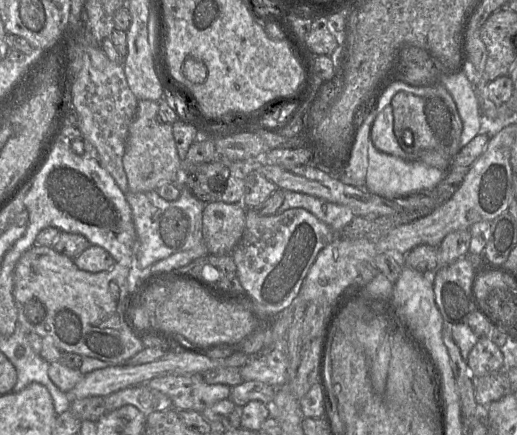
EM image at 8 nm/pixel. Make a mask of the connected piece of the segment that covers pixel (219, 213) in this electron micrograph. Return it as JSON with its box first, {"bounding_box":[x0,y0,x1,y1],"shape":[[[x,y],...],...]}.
{"bounding_box":[203,202,246,254],"shape":[[[209,202],[203,210],[203,242],[210,254],[230,254],[241,240],[246,224],[242,204]]]}

